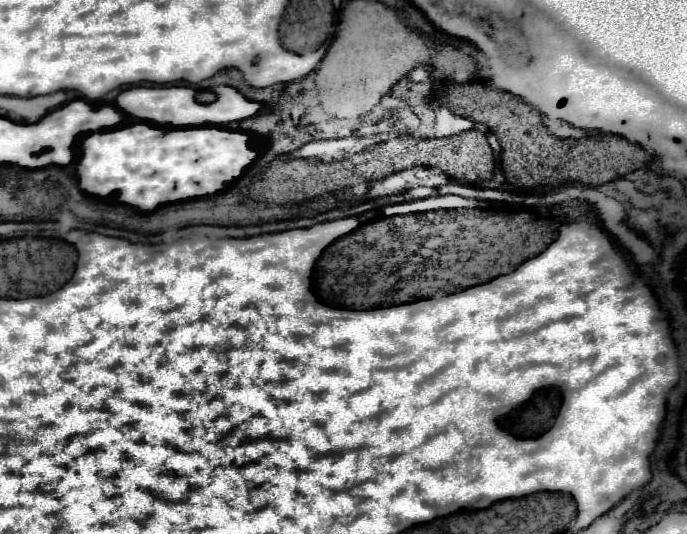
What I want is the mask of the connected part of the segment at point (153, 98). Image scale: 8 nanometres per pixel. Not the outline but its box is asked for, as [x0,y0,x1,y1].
[114,85,268,127]

